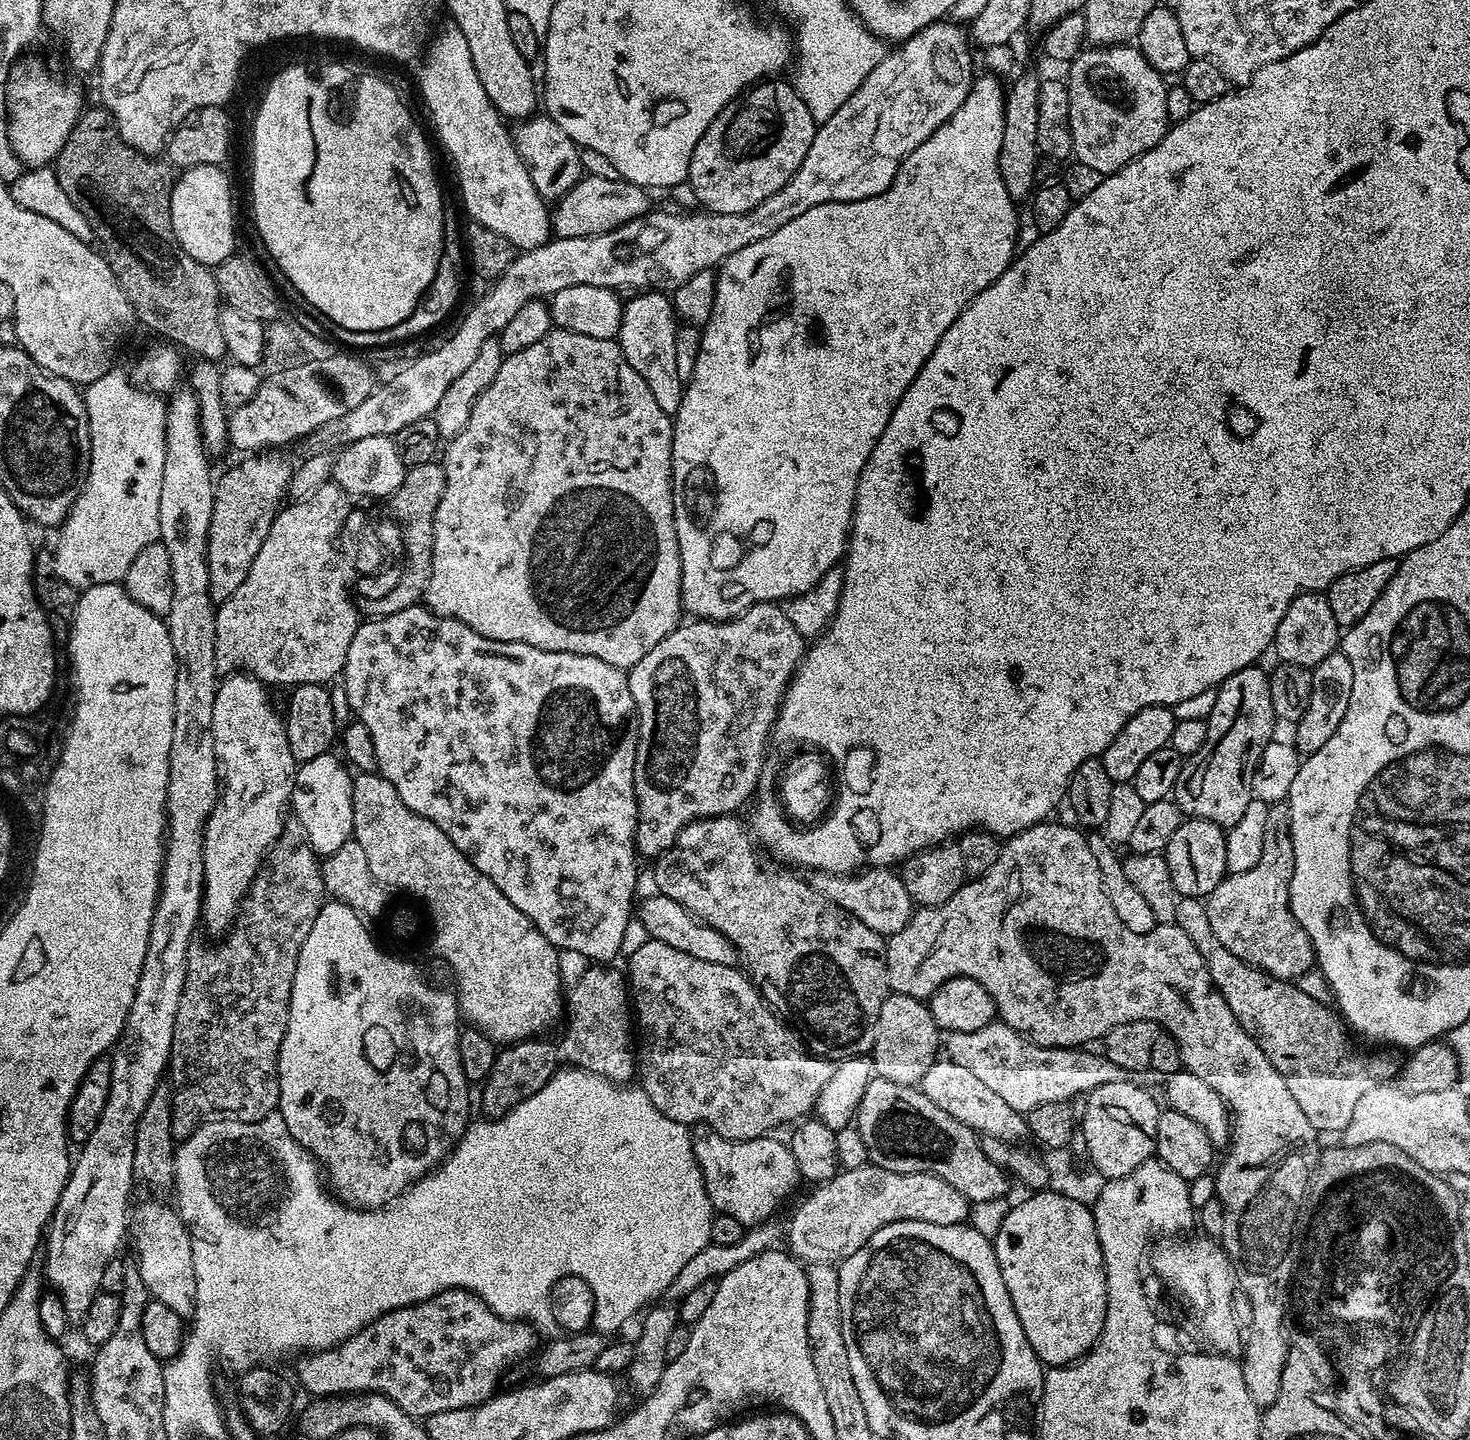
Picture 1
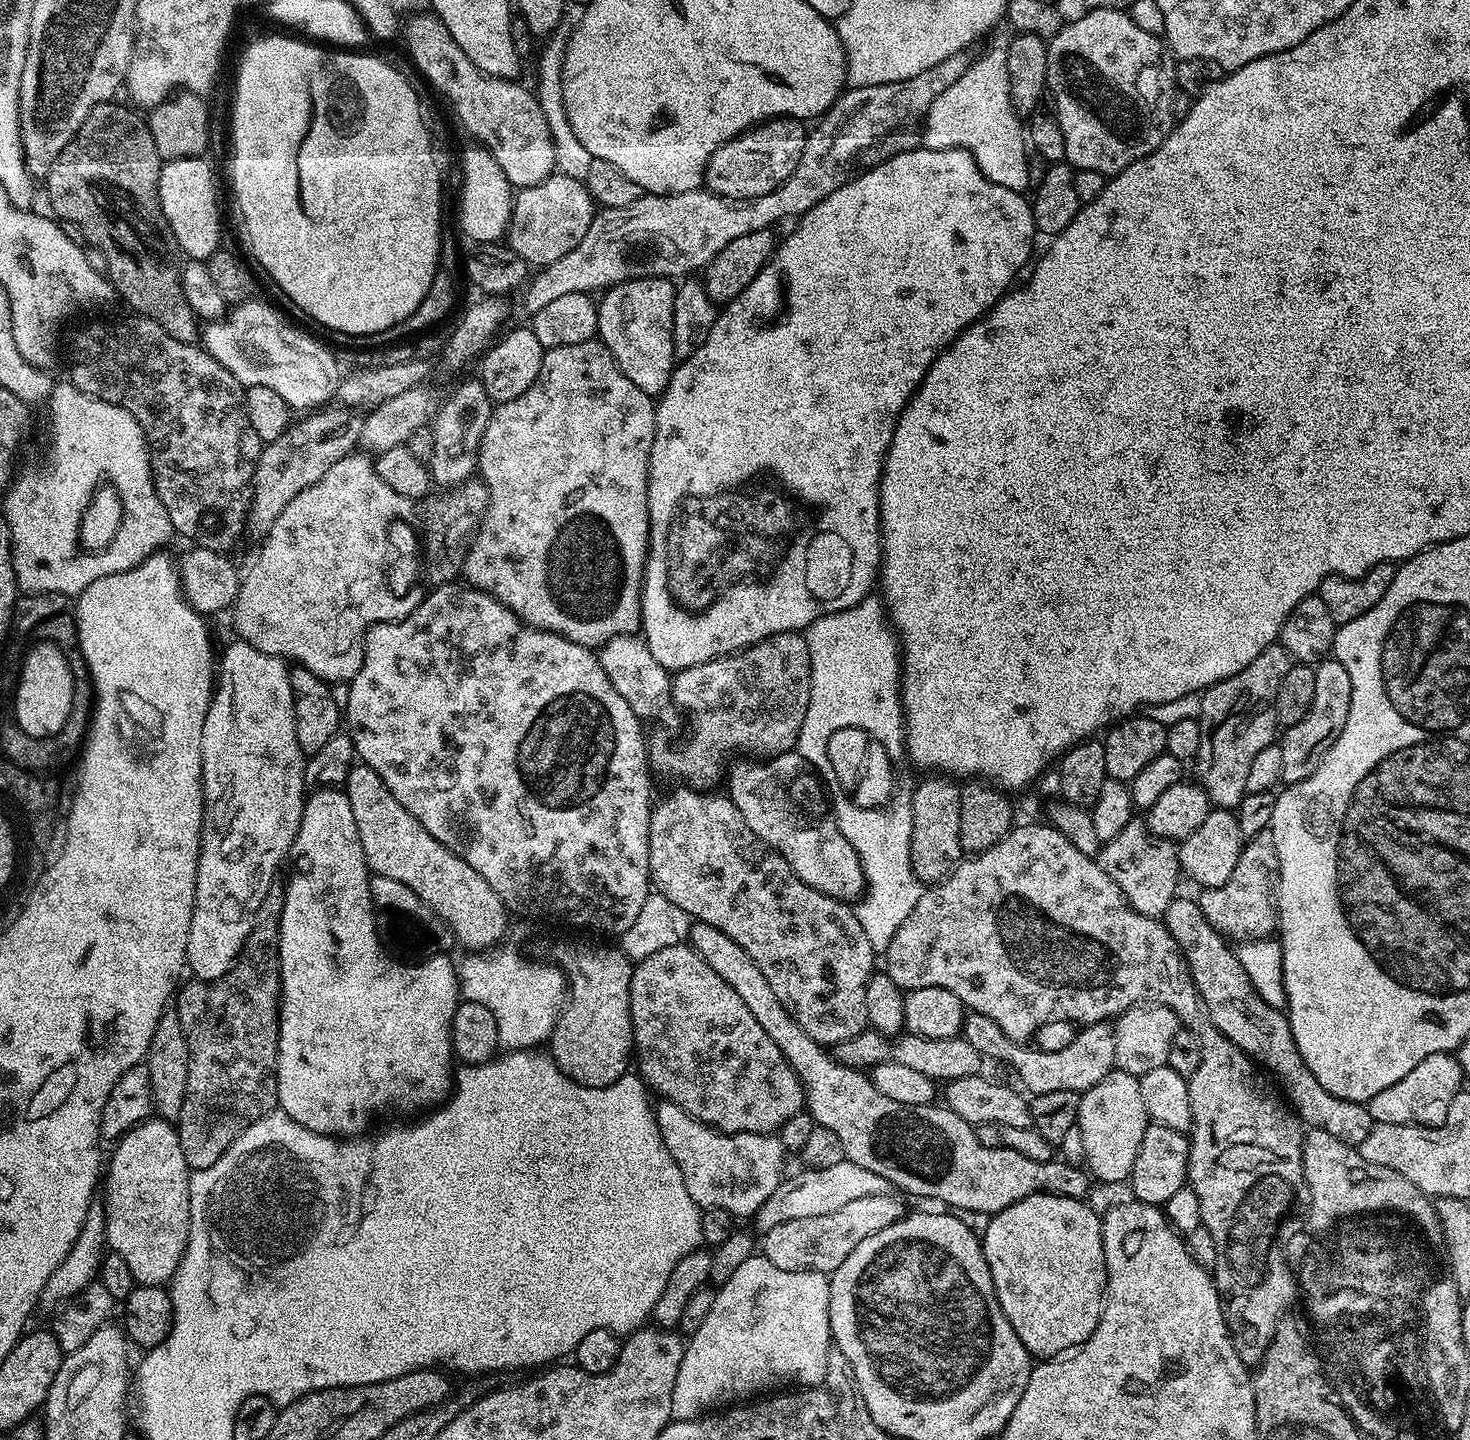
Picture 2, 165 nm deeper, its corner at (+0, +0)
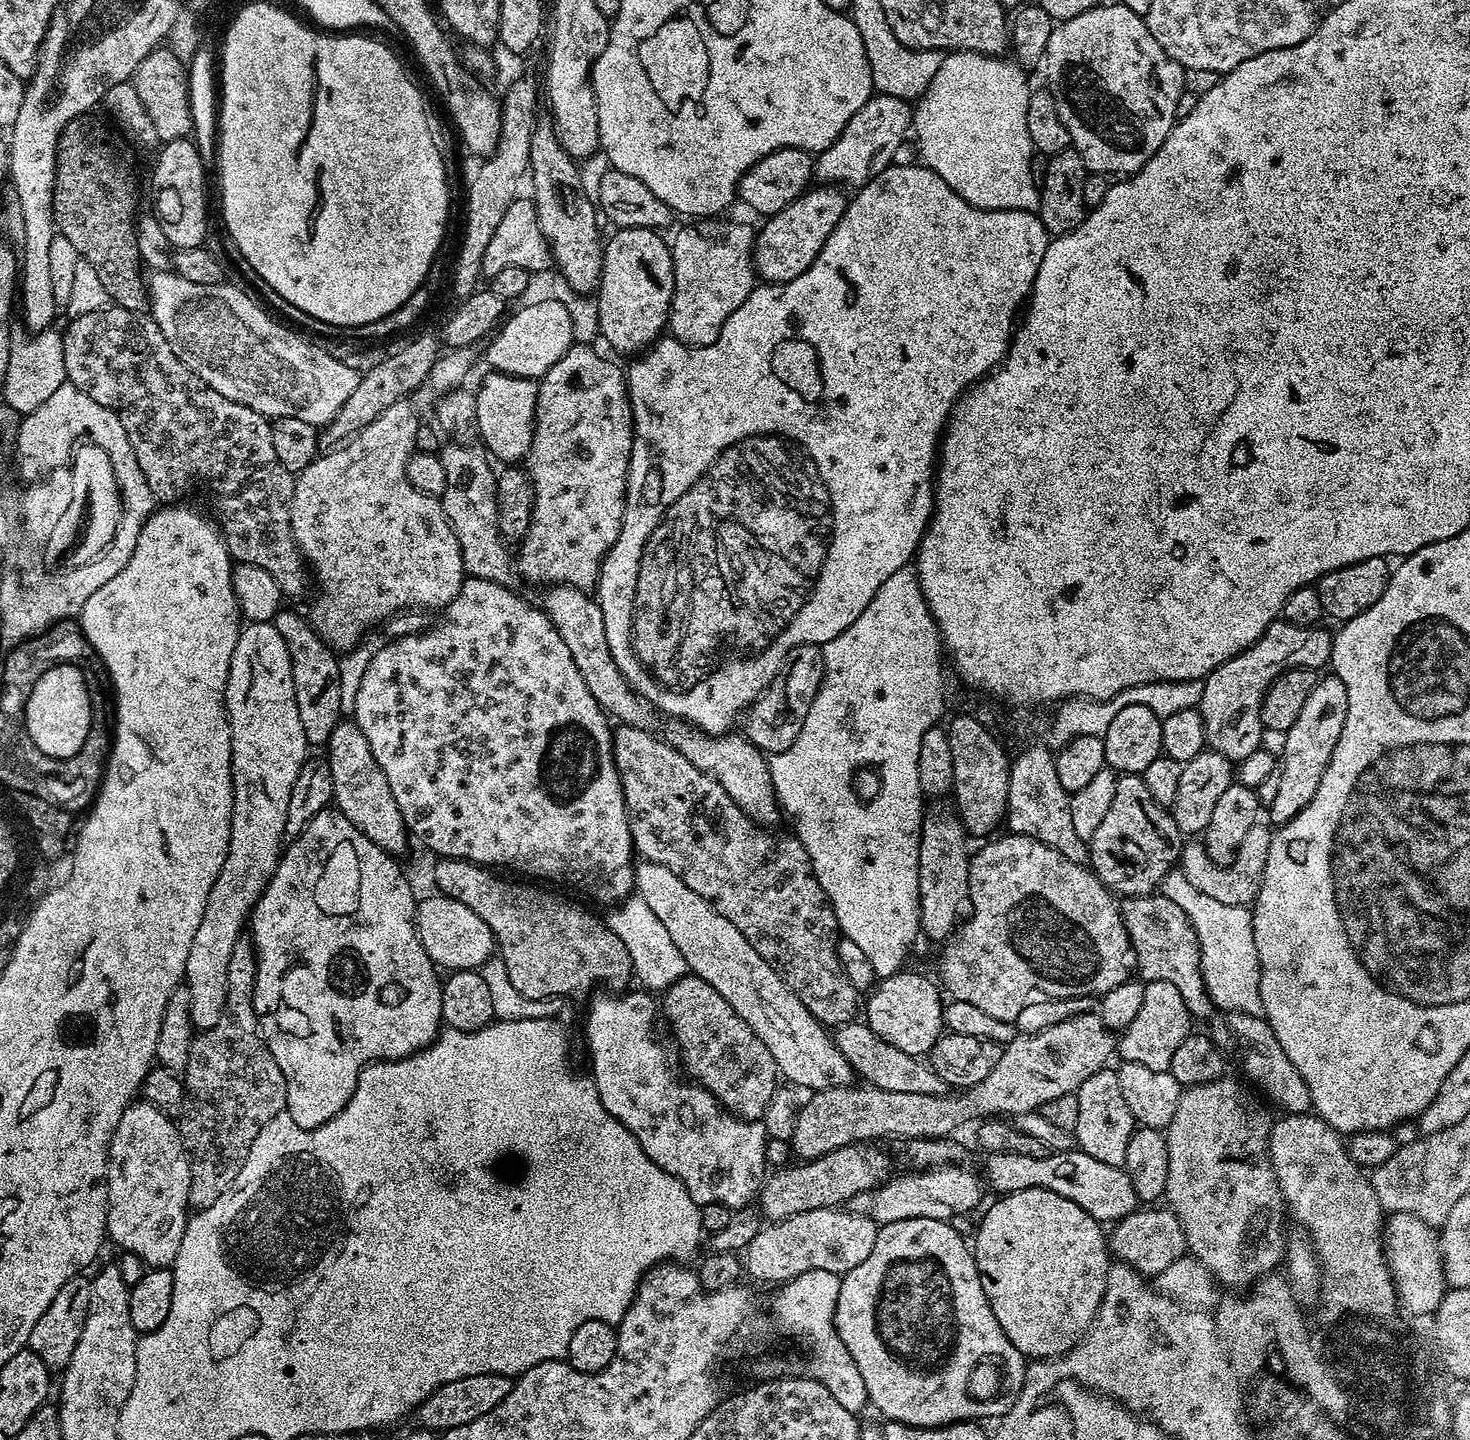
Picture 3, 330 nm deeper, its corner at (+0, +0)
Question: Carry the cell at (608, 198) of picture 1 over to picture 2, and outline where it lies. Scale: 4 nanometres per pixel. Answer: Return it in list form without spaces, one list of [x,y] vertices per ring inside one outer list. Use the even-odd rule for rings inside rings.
[[[553,174],[538,185],[519,189],[515,193],[506,243],[529,266],[545,266],[557,262],[562,254],[570,254],[570,250],[582,242],[597,211],[598,205],[588,193],[583,180]]]

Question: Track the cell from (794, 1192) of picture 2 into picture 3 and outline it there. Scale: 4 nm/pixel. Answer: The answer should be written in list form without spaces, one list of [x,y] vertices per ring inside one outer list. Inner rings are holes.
[[[945,1166],[942,1168],[931,1168],[929,1170],[922,1170],[919,1171],[917,1174],[912,1174],[916,1176],[900,1176],[897,1178],[897,1180],[895,1180],[895,1178],[889,1178],[879,1186],[874,1187],[872,1189],[868,1189],[864,1193],[858,1194],[852,1200],[849,1200],[849,1202],[847,1202],[846,1204],[847,1211],[857,1212],[858,1214],[862,1214],[866,1218],[870,1218],[871,1220],[873,1220],[875,1224],[877,1224],[877,1226],[881,1224],[889,1224],[890,1222],[906,1222],[907,1220],[917,1220],[918,1218],[934,1218],[935,1220],[951,1221],[953,1218],[956,1218],[952,1216],[964,1216],[967,1214],[967,1212],[974,1211],[976,1207],[978,1207],[977,1209],[981,1207],[980,1195],[983,1194],[985,1185],[982,1183],[982,1180],[981,1180],[982,1185],[980,1185],[979,1178],[976,1177],[975,1174],[972,1173],[970,1169],[956,1168],[956,1167],[960,1167],[960,1166]]]

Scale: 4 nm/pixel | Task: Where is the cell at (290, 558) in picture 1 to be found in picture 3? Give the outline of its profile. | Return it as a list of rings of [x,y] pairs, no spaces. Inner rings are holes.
[[[408,402],[395,404],[386,410],[370,426],[366,426],[356,433],[351,440],[333,447],[329,456],[325,454],[317,455],[316,459],[306,466],[296,476],[294,486],[294,498],[292,499],[292,509],[290,510],[290,522],[292,523],[292,533],[296,539],[296,544],[300,547],[300,553],[304,555],[307,567],[314,573],[314,580],[320,583],[320,597],[312,604],[312,614],[310,621],[312,629],[322,637],[325,642],[337,653],[343,654],[347,648],[352,648],[360,640],[360,635],[367,628],[372,628],[375,624],[383,625],[389,618],[405,610],[443,610],[449,602],[458,594],[458,590],[463,586],[466,573],[462,562],[462,550],[458,546],[458,538],[454,538],[454,530],[444,513],[444,505],[437,497],[427,496],[418,490],[408,481],[406,474],[406,462],[416,452],[416,435],[422,423],[421,417],[418,418],[412,413],[412,408]]]

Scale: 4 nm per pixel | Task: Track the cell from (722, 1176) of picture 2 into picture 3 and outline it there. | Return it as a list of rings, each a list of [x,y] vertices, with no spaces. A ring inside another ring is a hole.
[[[632,991],[600,994],[604,996],[598,997],[589,1006],[588,1017],[584,1020],[584,1040],[588,1043],[588,1060],[592,1063],[590,1078],[598,1090],[602,1106],[606,1106],[611,1116],[622,1122],[634,1138],[638,1138],[642,1150],[646,1150],[653,1162],[686,1186],[696,1204],[721,1204],[733,1210],[749,1207],[757,1199],[766,1179],[766,1146],[769,1140],[766,1126],[761,1121],[741,1120],[739,1116],[725,1112],[705,1088],[682,1079],[674,1060],[672,1065],[668,1057],[667,1046],[656,1033],[657,1001],[655,1004],[647,991]]]

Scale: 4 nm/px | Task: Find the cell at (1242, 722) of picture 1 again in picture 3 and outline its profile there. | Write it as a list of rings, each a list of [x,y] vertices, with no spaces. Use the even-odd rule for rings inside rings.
[[[1277,618],[1264,631],[1262,638],[1258,638],[1258,642],[1244,648],[1234,658],[1222,662],[1222,666],[1218,666],[1211,674],[1204,677],[1204,689],[1198,711],[1204,723],[1204,739],[1207,747],[1233,762],[1250,758],[1250,754],[1254,754],[1254,750],[1262,747],[1263,740],[1260,739],[1266,736],[1266,729],[1262,722],[1262,702],[1268,687],[1290,668],[1320,670],[1323,664],[1325,667],[1332,658],[1332,637],[1333,633],[1327,632],[1324,626],[1313,626],[1311,628],[1294,626],[1289,620]]]

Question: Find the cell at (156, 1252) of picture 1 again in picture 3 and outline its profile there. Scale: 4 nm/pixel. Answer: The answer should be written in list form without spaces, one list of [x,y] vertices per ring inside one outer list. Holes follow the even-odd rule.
[[[132,1102],[118,1118],[118,1126],[112,1135],[112,1141],[108,1147],[108,1231],[107,1239],[117,1244],[117,1249],[138,1254],[142,1262],[148,1268],[166,1268],[172,1265],[174,1258],[178,1254],[178,1246],[182,1246],[182,1234],[188,1225],[190,1208],[188,1202],[188,1188],[192,1185],[192,1175],[190,1174],[190,1162],[188,1161],[188,1151],[184,1149],[184,1140],[180,1136],[179,1127],[174,1123],[173,1117],[159,1112],[153,1104],[147,1102]]]

